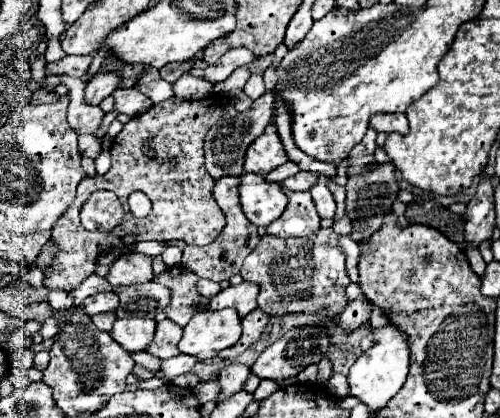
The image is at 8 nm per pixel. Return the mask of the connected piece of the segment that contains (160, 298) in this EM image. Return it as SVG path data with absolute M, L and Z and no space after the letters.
M148 281L140 285L122 285L116 287L120 305L116 309L118 317L154 317L164 311L170 301L170 289L162 283Z

